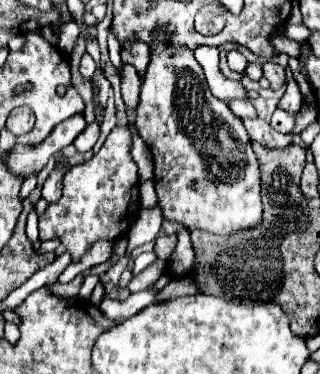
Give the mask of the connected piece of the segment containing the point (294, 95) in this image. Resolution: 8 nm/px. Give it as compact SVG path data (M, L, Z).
M287 68L287 90L285 90L285 96L279 100L279 108L289 114L297 114L301 108L301 92L299 92L297 82L291 78L289 68Z

